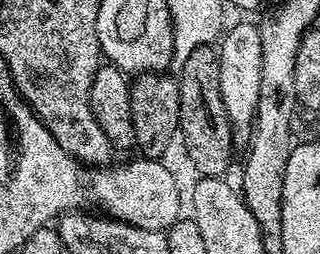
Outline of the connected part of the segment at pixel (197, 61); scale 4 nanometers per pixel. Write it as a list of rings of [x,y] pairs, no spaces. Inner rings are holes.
[[[199,46],[186,56],[179,67],[180,83],[180,128],[179,137],[184,137],[184,150],[192,161],[195,172],[201,178],[224,178],[232,166],[232,121],[226,116],[222,104],[222,88],[218,84],[219,53],[212,46]]]

